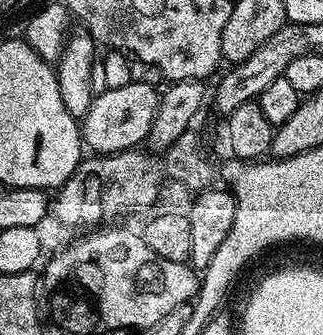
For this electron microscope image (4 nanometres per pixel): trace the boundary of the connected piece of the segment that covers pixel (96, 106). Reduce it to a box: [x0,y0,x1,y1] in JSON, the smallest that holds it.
[80,82,161,156]

